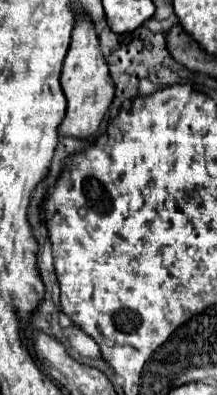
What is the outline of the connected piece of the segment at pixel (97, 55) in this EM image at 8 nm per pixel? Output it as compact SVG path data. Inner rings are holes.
M80 17L76 21L74 33L72 33L72 43L70 43L68 55L64 59L60 83L62 83L62 91L68 99L68 109L66 109L64 121L58 127L58 133L62 137L74 137L74 139L86 139L86 137L94 135L100 127L102 117L106 115L106 111L112 103L114 83L110 79L106 61L102 57L94 25L90 21L86 21L84 17Z

